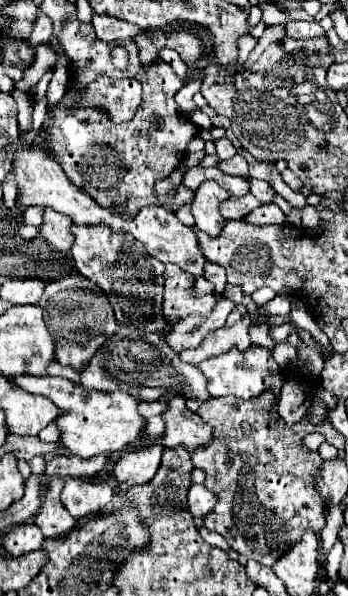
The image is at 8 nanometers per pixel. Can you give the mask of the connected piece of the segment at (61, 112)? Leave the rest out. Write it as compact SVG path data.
M161 61L153 69L141 71L139 83L143 85L143 99L137 115L129 123L109 123L105 115L101 115L101 111L93 111L89 107L81 107L81 111L65 111L65 103L69 103L69 95L65 95L53 109L53 125L49 127L49 149L59 157L59 163L63 171L69 173L69 179L73 179L77 187L93 195L93 199L105 203L105 207L125 211L125 215L135 215L145 205L159 205L157 197L153 195L153 183L167 177L173 169L179 167L179 163L187 155L189 139L197 135L197 127L191 123L191 119L179 115L175 95L183 87L183 81L167 63Z

